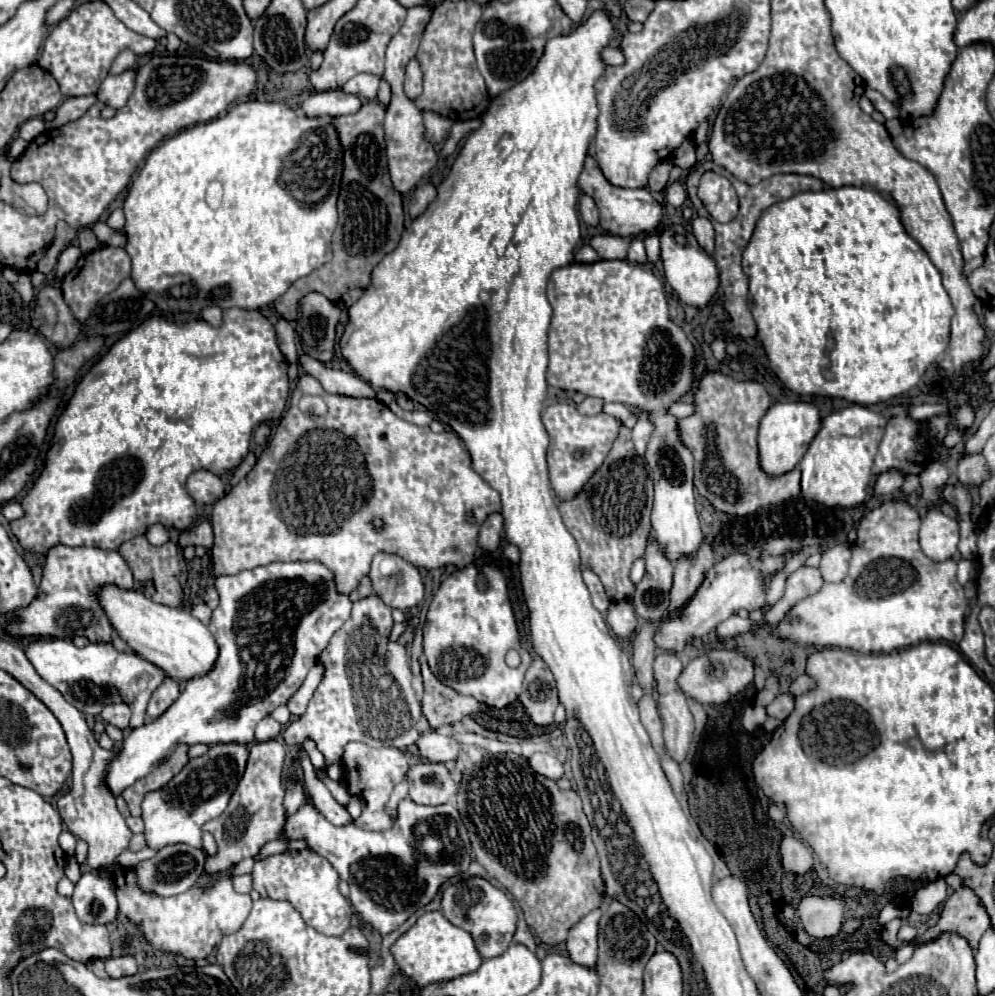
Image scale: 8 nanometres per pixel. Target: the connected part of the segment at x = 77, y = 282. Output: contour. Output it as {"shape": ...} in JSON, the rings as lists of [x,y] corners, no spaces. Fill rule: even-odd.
{"shape":[[[101,246],[99,250],[83,254],[79,258],[77,266],[69,274],[65,274],[65,278],[61,280],[61,290],[63,290],[65,304],[73,312],[75,320],[79,324],[85,324],[87,316],[91,316],[91,308],[103,296],[107,296],[107,292],[113,292],[129,274],[131,274],[131,256],[125,252],[125,248]]]}

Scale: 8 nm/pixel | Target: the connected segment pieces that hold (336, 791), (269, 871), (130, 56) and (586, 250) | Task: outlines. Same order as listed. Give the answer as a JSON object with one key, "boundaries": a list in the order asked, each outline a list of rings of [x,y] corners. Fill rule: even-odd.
{"boundaries":[[[[319,774],[319,778],[325,782],[325,786],[329,788],[329,792],[331,792],[331,796],[339,802],[339,804],[343,804],[343,806],[347,806],[349,804],[349,794],[347,794],[347,790],[343,788],[343,784],[341,782],[333,782],[333,780],[329,780],[325,774]]],[[[310,848],[300,850],[297,854],[267,856],[253,868],[253,888],[263,898],[289,900],[301,912],[303,920],[325,936],[341,936],[349,928],[353,916],[353,906],[345,896],[341,896],[337,882],[339,874],[335,868]]],[[[123,50],[123,52],[115,58],[115,62],[113,62],[113,66],[111,66],[111,74],[121,74],[121,72],[133,68],[135,62],[137,62],[137,56],[135,56],[131,50]]],[[[585,244],[585,246],[575,254],[575,262],[595,262],[595,260],[599,260],[599,256],[597,256],[597,252],[595,252],[589,244]]]]}

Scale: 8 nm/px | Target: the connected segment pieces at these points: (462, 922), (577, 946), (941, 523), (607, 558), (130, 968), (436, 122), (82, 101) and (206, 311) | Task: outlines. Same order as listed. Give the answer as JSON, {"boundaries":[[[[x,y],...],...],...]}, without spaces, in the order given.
{"boundaries":[[[[471,878],[471,880],[461,880],[457,884],[449,884],[443,892],[441,912],[451,924],[467,930],[473,936],[475,948],[479,956],[483,956],[483,960],[501,956],[513,940],[515,924],[517,924],[513,902],[507,898],[503,890],[491,886],[483,878]]],[[[601,908],[591,910],[579,924],[575,924],[567,938],[567,950],[569,958],[577,964],[585,964],[589,968],[597,962],[597,930],[599,930],[599,918]]],[[[937,508],[929,510],[919,532],[919,544],[925,556],[935,562],[949,560],[957,552],[957,542],[959,524]]],[[[619,422],[613,448],[603,466],[585,484],[585,490],[569,502],[559,502],[563,522],[579,544],[581,562],[599,576],[609,600],[627,600],[635,592],[629,570],[631,564],[643,556],[647,546],[651,502],[653,480],[645,470],[645,460],[633,448],[631,430]]],[[[117,956],[105,960],[105,970],[111,978],[123,978],[133,976],[137,972],[137,960],[133,956]]],[[[423,112],[423,120],[425,120],[425,138],[431,144],[443,142],[451,130],[451,120],[445,116],[439,116],[435,112]]],[[[91,94],[91,96],[79,96],[79,98],[67,98],[67,100],[55,110],[55,118],[53,118],[51,122],[45,122],[45,128],[47,128],[47,130],[53,130],[53,128],[65,126],[67,122],[79,120],[95,102],[97,102],[97,96],[95,96],[95,94]]],[[[211,306],[211,308],[203,308],[201,312],[201,318],[205,322],[209,322],[211,326],[221,326],[223,318],[221,318],[221,308],[219,306]]]]}

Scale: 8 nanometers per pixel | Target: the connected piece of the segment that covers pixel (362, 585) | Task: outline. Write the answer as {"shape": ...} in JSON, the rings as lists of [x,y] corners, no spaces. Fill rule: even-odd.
{"shape":[[[365,576],[361,582],[359,582],[359,586],[349,594],[349,598],[351,600],[361,600],[361,598],[365,598],[365,596],[371,596],[373,594],[373,588],[371,588],[371,580],[369,580],[369,576]]]}

